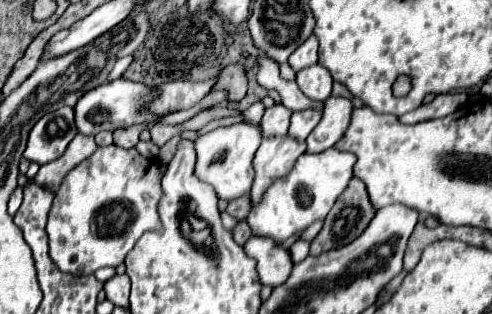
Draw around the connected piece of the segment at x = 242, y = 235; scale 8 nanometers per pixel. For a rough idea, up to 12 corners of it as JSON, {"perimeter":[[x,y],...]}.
{"perimeter":[[246,221],[234,227],[234,239],[244,245],[252,237]]}

